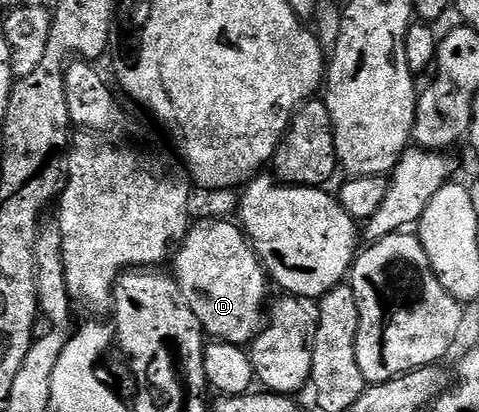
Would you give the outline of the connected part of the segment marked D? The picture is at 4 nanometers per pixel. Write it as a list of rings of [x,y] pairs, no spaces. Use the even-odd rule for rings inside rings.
[[[207,218],[194,223],[174,251],[173,277],[185,304],[193,308],[193,316],[212,339],[246,347],[265,325],[269,279],[247,235],[232,222]]]

